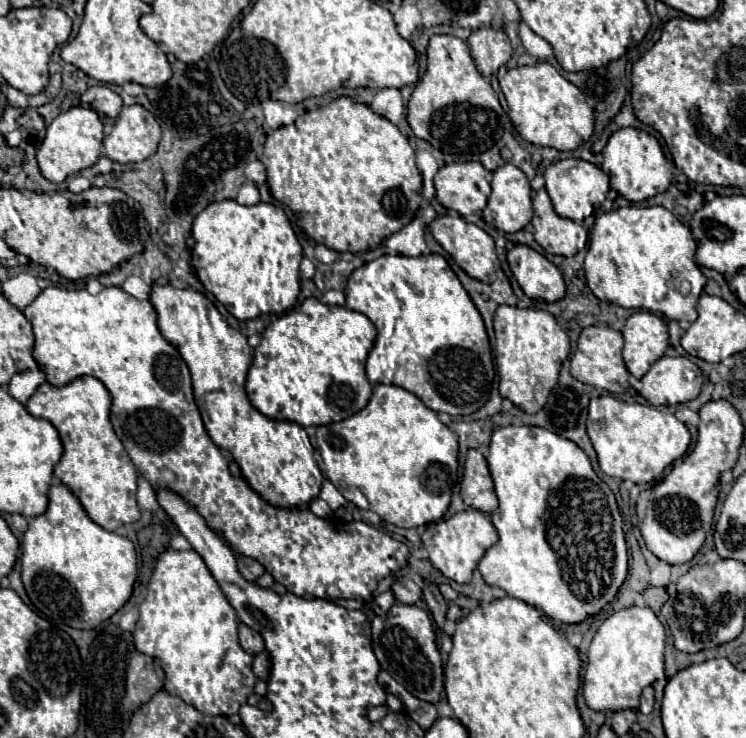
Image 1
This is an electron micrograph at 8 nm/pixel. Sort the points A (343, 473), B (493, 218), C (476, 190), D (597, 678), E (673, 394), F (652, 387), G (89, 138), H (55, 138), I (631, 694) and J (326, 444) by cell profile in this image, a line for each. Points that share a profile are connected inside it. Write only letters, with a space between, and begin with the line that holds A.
A J
B
C
D I
E F
G H

